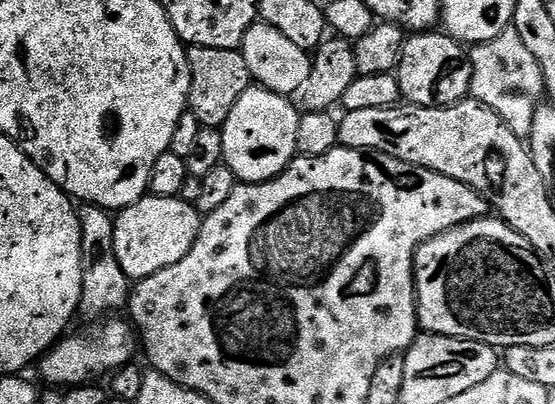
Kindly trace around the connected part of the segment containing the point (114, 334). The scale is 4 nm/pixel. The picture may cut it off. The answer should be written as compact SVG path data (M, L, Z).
M108 318L97 323L89 332L80 332L77 336L68 334L52 345L38 361L40 376L45 385L58 388L75 388L77 384L99 381L99 376L107 377L133 359L132 351L137 351L138 340L134 328L127 319Z

